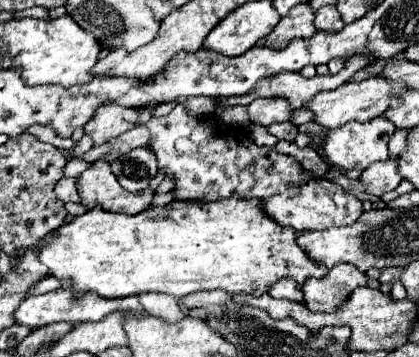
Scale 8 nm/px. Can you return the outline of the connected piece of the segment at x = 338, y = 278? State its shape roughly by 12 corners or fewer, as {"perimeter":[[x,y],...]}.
{"perimeter":[[336,264],[324,278],[304,282],[310,310],[332,312],[366,274]]}

